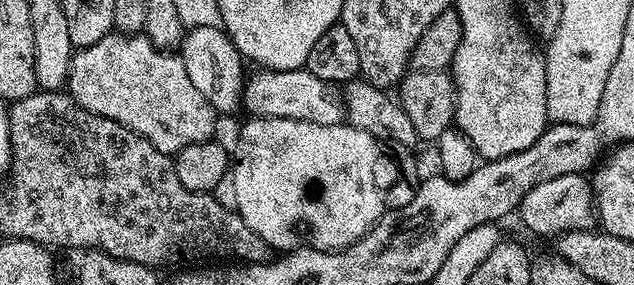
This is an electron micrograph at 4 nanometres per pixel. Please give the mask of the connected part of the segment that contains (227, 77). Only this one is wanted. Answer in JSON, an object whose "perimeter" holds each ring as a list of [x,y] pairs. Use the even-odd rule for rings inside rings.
{"perimeter":[[[199,26],[188,29],[185,39],[181,42],[179,55],[183,66],[187,66],[187,74],[191,77],[195,90],[199,90],[203,98],[207,98],[214,112],[224,114],[224,112],[233,112],[236,108],[242,107],[247,64],[224,27]]]}

